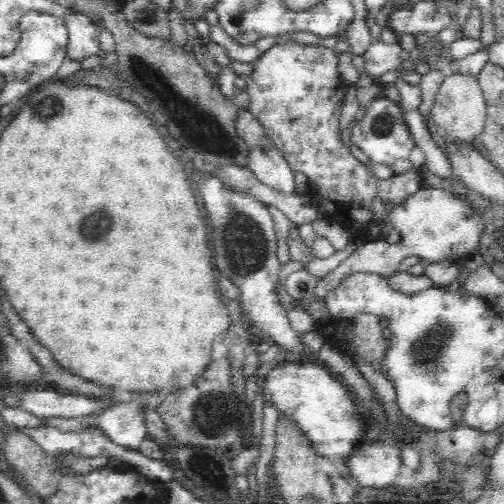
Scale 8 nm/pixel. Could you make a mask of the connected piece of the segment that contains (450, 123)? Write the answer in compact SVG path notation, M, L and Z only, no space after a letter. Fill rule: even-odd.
M452 74L445 76L433 101L431 118L436 130L444 140L453 140L457 144L472 144L484 130L487 116L485 98L476 76Z

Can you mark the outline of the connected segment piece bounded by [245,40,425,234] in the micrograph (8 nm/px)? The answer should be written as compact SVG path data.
M296 40L275 43L252 63L252 73L245 77L246 92L249 96L247 111L262 124L266 137L274 143L290 168L301 172L308 179L311 200L318 206L328 221L342 225L350 234L366 233L367 226L373 219L372 202L380 197L386 206L400 205L424 188L420 169L414 166L409 172L394 175L381 180L374 176L366 164L360 163L342 143L340 130L343 127L339 120L340 109L346 96L347 84L340 77L337 69L338 57L331 48L317 45L303 45Z

